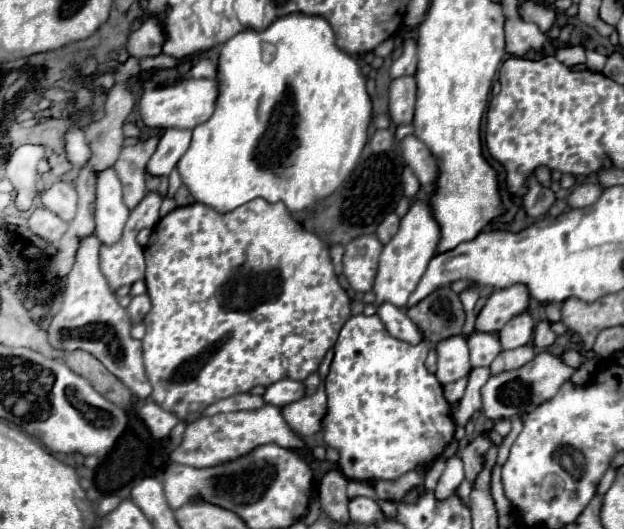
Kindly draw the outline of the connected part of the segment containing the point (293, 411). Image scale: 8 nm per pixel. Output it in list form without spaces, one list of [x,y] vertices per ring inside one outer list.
[[[330,349],[322,360],[318,373],[321,378],[321,383],[316,390],[316,394],[312,396],[304,396],[298,402],[292,402],[288,406],[282,408],[282,414],[286,418],[286,422],[300,434],[300,436],[312,436],[316,432],[322,430],[322,420],[328,412],[326,406],[326,390],[325,378],[329,373],[330,364],[334,356],[334,350]]]

